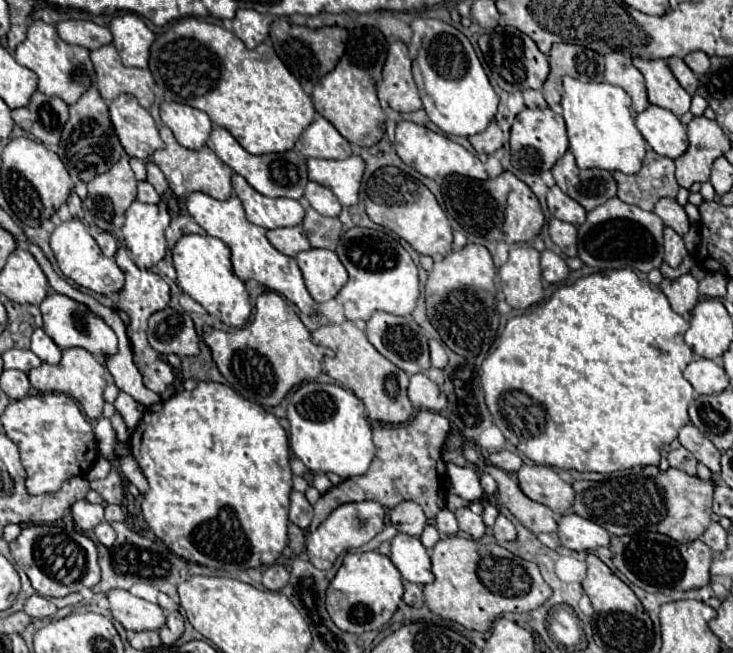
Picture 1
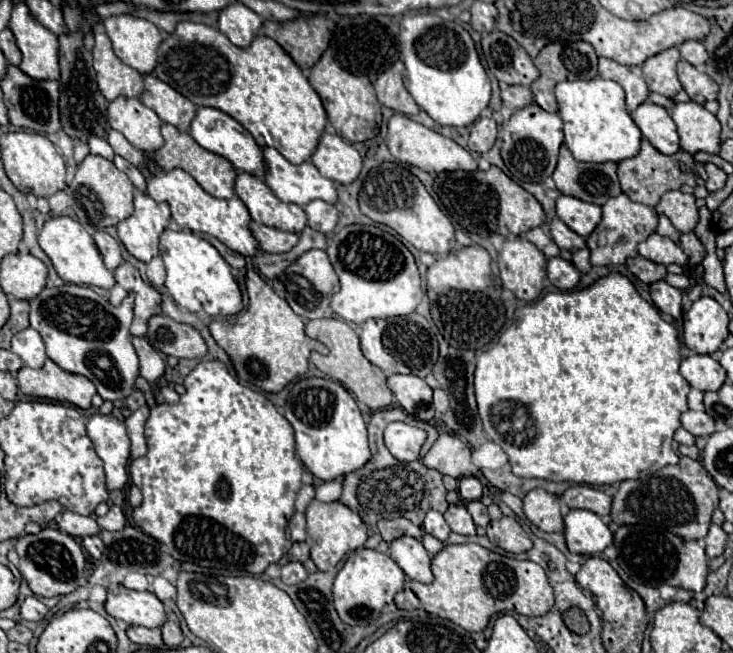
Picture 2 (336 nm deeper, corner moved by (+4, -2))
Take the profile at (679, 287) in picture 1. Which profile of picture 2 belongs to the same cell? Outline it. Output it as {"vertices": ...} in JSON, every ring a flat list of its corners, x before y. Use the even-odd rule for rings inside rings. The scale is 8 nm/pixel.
{"vertices":[[659,280,651,284,649,296,653,304,659,308,659,312,669,314,673,318,681,318,681,296,683,296,681,290,669,286,665,280]]}

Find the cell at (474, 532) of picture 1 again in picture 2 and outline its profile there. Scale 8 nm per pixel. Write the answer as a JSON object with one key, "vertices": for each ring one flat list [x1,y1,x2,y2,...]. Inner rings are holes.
{"vertices":[[451,504,443,516,445,516,445,520,447,520,447,524,449,524,449,528,453,532,457,532,457,534,469,534,469,536,475,534,473,518,471,518,471,514,467,512,467,508,463,504,459,504,459,506]]}

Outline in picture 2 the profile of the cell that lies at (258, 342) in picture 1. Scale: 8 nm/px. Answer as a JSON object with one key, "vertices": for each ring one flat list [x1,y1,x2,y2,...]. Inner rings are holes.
{"vertices":[[253,268,247,270,245,284,249,292,247,312,243,312,233,320,223,320,223,322,213,320,209,328,215,342,233,360,235,372,245,386,265,392,281,392,293,378,303,374,303,368,307,372,311,350,319,350,321,354,325,354,327,348,321,342,311,340,309,336,305,342,301,316,297,316,287,304,287,300,277,296,273,288]]}

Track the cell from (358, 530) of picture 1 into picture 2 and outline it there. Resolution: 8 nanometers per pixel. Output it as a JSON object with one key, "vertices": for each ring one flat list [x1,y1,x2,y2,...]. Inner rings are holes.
{"vertices":[[311,500,307,506,307,542,311,546,311,560,319,570,333,570,347,552,363,546,367,540,367,526,365,522,341,502,319,502]]}

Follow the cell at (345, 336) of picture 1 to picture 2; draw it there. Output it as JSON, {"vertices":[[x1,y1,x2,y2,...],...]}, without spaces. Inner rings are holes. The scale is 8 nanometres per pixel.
{"vertices":[[321,318,321,320,309,320,305,324,305,334,309,338,315,338,319,342,323,342,329,348,329,354,323,356,319,352,311,354,311,362,325,372,329,378,341,382,359,402,367,404,371,410,381,410,391,406,393,402,393,394,389,392,385,380,385,372,377,366,373,366,361,352,359,348,359,336,355,334,355,330,351,326,347,326,343,320,335,320,335,318]]}

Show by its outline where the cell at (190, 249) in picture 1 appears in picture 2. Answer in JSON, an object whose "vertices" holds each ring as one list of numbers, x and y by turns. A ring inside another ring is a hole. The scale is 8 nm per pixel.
{"vertices":[[165,230,159,250,167,268,165,288,179,306,189,312,205,312,207,316,231,316,243,308,241,290,231,274,231,266,205,238,187,230]]}

